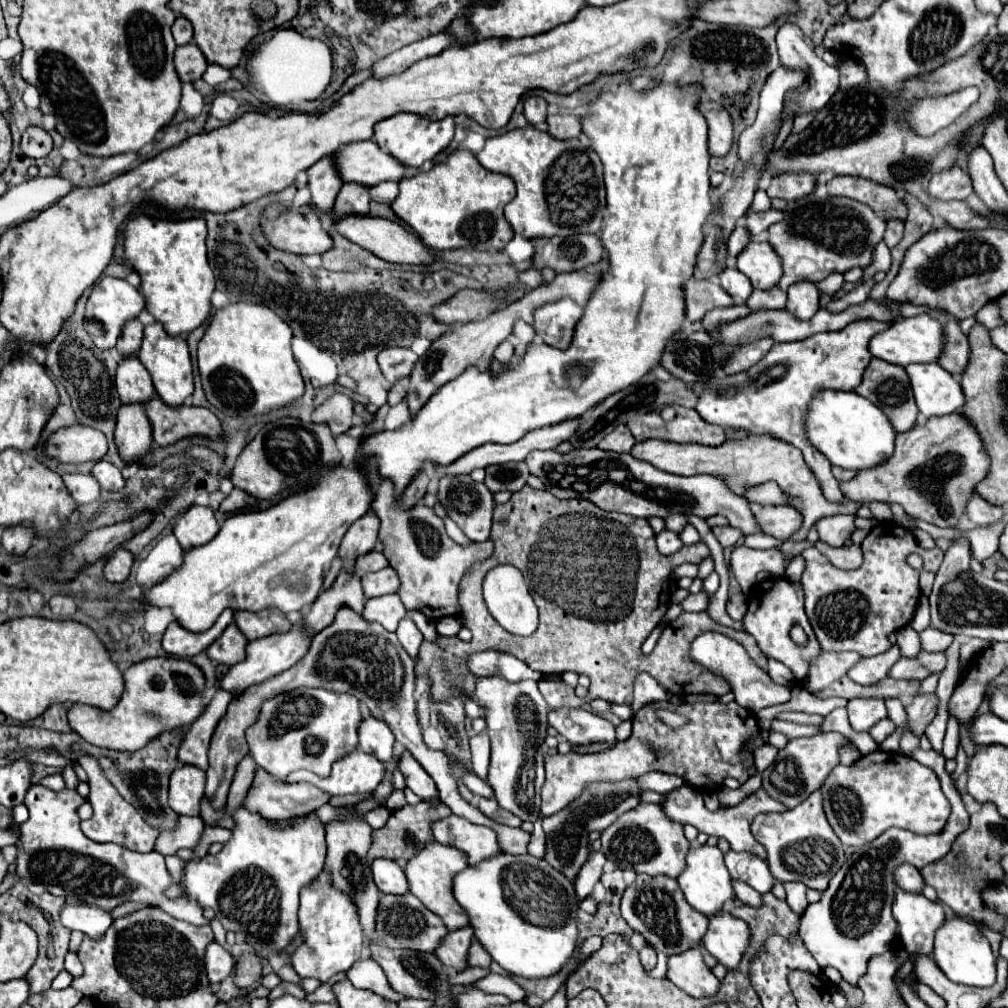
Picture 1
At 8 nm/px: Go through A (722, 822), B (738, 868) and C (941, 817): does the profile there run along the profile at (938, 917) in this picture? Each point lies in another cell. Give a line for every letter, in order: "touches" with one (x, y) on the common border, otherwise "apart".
A: apart
B: apart
C: apart

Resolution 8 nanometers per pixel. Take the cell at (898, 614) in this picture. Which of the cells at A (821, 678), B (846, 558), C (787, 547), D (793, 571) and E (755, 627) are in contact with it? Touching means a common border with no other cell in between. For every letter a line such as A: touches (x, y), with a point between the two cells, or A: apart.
A: touches (843, 651)
B: touches (841, 567)
C: touches (806, 549)
D: touches (804, 566)
E: touches (808, 618)

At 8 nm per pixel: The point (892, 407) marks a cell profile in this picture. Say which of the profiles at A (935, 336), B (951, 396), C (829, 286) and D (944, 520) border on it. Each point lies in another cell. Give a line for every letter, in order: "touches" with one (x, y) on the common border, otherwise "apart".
A: touches (889, 361)
B: touches (912, 392)
C: apart
D: touches (909, 429)

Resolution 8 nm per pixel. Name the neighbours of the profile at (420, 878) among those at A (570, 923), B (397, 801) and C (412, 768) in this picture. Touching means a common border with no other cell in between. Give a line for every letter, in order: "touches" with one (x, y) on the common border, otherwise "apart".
A: touches (456, 898)
B: apart
C: apart

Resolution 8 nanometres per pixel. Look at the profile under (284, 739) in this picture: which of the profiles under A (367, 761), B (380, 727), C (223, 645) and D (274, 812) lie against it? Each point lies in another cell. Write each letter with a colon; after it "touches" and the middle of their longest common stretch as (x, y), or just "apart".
A: touches (319, 775)
B: touches (357, 733)
C: apart
D: touches (270, 773)

